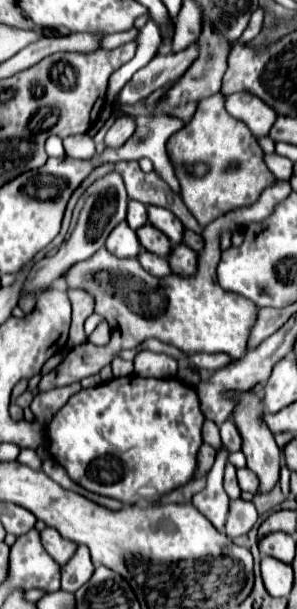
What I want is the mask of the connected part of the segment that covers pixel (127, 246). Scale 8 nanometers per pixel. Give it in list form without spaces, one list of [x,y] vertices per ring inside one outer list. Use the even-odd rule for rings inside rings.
[[[123,221],[107,237],[107,251],[119,259],[137,259],[141,253],[141,243],[137,239],[137,233],[133,233],[133,229],[129,229],[129,225],[125,225]]]

